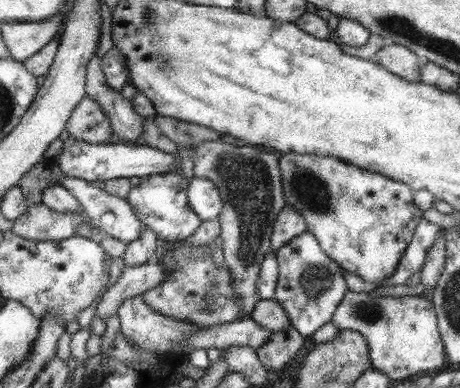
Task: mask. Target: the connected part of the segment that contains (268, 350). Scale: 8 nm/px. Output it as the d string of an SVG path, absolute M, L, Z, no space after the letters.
M290 326L270 334L268 341L257 346L255 353L261 365L271 371L282 370L286 362L296 356L302 348L303 337Z

